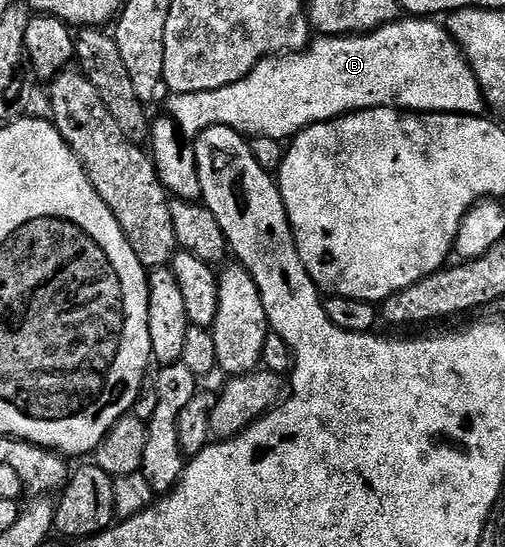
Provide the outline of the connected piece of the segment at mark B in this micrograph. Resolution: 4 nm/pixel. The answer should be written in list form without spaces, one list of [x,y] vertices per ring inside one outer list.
[[[401,17],[394,23],[387,23],[384,27],[378,27],[374,31],[366,31],[362,35],[325,35],[323,38],[326,41],[326,45],[320,45],[320,47],[328,47],[326,57],[320,57],[326,49],[320,49],[320,51],[314,49],[310,55],[306,53],[306,57],[298,57],[298,59],[295,59],[291,53],[263,59],[249,75],[242,77],[242,81],[234,81],[222,89],[199,91],[198,93],[182,93],[181,95],[169,94],[167,96],[169,98],[167,114],[176,122],[176,126],[180,128],[180,134],[185,137],[200,135],[208,127],[233,127],[235,131],[239,131],[245,137],[261,135],[262,137],[270,137],[271,139],[279,139],[281,141],[291,140],[293,135],[297,135],[299,131],[315,123],[325,123],[328,119],[339,119],[341,115],[347,115],[354,111],[364,111],[368,107],[394,107],[404,113],[483,116],[486,111],[484,95],[480,92],[480,86],[474,77],[468,58],[464,56],[460,51],[460,46],[452,39],[452,34],[448,32],[447,26],[440,24],[439,27],[436,23],[439,22],[432,17]]]

